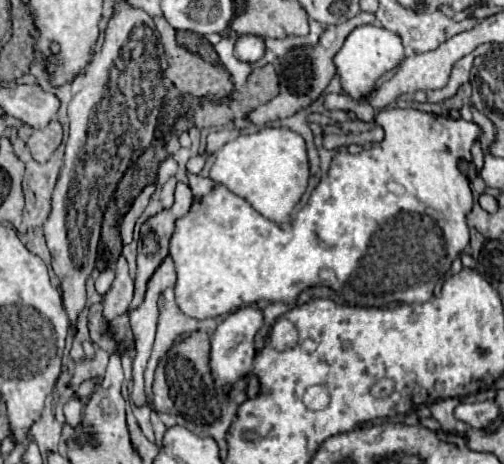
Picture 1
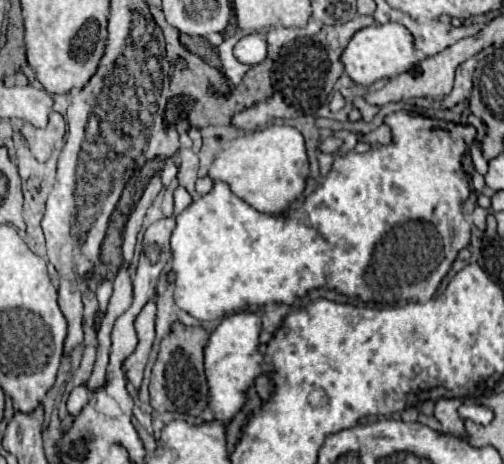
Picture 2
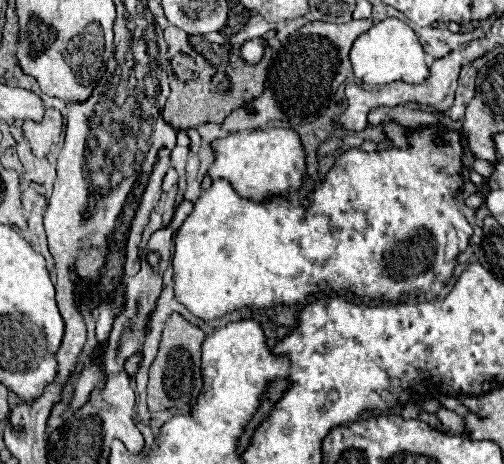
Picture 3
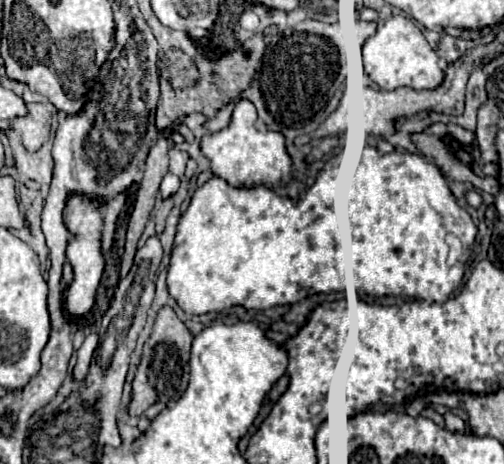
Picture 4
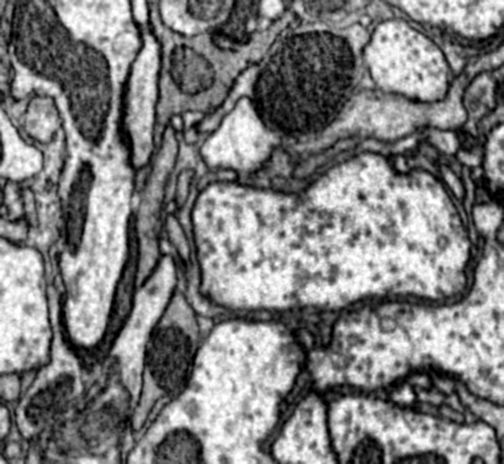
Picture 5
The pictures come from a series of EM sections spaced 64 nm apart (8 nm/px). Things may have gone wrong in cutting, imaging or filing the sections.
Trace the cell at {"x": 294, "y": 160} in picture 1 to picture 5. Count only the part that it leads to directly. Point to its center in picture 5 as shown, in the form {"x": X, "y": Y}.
{"x": 243, "y": 144}

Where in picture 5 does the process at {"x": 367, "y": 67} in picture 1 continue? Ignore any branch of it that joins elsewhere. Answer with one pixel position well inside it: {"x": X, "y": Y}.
{"x": 401, "y": 60}

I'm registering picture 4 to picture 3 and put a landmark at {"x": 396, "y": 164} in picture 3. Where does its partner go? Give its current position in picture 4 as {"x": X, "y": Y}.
{"x": 403, "y": 165}

